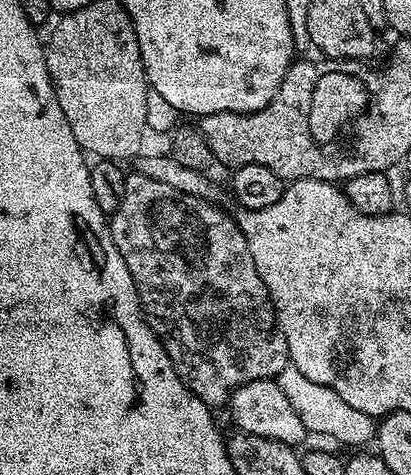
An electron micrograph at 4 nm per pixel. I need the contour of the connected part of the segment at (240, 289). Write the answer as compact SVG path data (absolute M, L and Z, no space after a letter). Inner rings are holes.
M130 172L127 173L124 184L124 200L120 200L120 208L116 208L109 224L112 240L120 256L124 256L128 272L132 272L132 280L138 289L138 298L142 302L142 313L146 316L146 323L160 340L164 352L168 352L180 380L193 394L200 396L200 400L204 400L206 406L219 408L218 406L225 407L230 401L230 393L244 383L261 378L277 379L281 370L290 362L290 354L286 351L286 341L282 339L278 328L274 302L264 280L260 280L260 272L256 272L256 264L252 264L252 252L248 252L248 240L244 240L244 232L231 215L229 218L220 207L214 205L218 204L204 198L188 196L184 192L176 192L176 188L168 188L168 184L159 184L157 180L148 180L148 176Z

